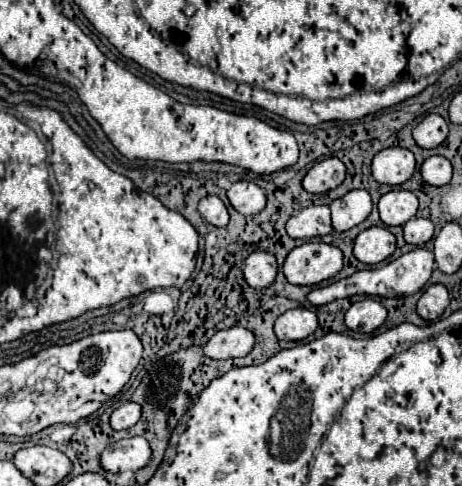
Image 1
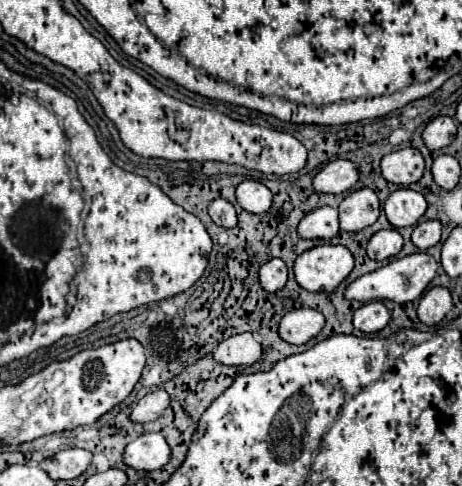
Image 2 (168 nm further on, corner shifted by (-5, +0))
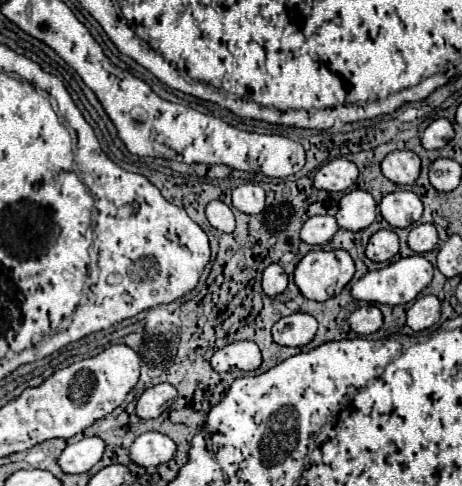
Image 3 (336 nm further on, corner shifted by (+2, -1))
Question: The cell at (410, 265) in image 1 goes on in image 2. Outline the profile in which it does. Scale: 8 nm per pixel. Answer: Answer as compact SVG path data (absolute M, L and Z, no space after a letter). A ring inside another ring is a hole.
M419 251L419 253L407 255L403 259L395 259L395 261L387 263L385 267L381 267L381 269L377 269L373 273L361 275L359 279L355 279L347 287L345 295L349 299L355 299L355 301L387 299L387 301L395 301L395 303L409 303L409 301L415 301L415 299L419 299L423 295L427 285L433 281L435 273L437 273L437 261L429 253Z

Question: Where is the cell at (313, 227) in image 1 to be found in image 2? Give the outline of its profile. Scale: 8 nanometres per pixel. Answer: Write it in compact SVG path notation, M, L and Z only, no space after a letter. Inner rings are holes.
M321 207L307 213L299 223L299 235L303 239L331 239L339 233L337 209Z

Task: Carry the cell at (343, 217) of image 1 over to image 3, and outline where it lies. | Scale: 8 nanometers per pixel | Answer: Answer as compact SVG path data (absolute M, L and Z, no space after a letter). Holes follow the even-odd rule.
M352 190L342 196L340 210L336 214L336 222L344 230L364 230L368 228L376 218L376 202L372 194L364 190Z

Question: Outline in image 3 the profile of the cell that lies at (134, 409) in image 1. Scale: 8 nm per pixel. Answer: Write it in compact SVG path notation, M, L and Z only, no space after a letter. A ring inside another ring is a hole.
M158 384L148 388L138 404L136 404L136 416L142 420L148 418L158 418L176 398L176 388L172 384Z

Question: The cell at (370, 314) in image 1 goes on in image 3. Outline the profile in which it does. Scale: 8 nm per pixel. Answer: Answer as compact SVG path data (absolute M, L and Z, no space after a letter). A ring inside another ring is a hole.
M372 304L370 306L362 306L362 308L358 308L358 310L354 310L350 314L348 324L356 334L368 336L368 334L376 332L382 326L382 312Z

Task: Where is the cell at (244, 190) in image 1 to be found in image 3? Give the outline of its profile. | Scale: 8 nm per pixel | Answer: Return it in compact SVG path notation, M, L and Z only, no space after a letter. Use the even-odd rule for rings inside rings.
M242 184L232 190L232 206L244 214L258 214L264 210L264 190L258 184Z

